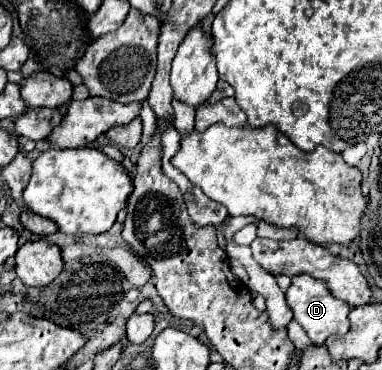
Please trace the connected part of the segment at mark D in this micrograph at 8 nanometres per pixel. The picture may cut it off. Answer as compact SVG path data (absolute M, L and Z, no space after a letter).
M304 274L292 276L292 284L286 290L286 304L294 312L294 320L308 332L310 340L316 346L322 346L326 342L326 338L330 338L330 336L344 336L350 330L350 322L348 322L350 306L346 302L334 298L328 292L328 286L324 284L324 280L316 280L312 276L304 276Z

